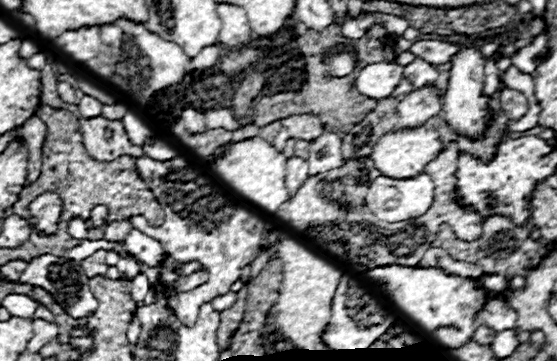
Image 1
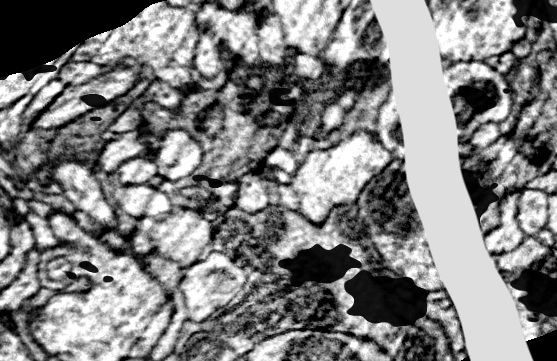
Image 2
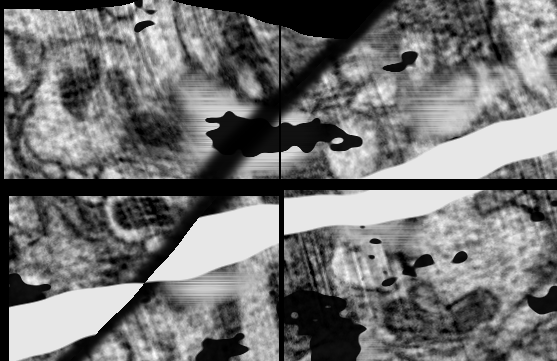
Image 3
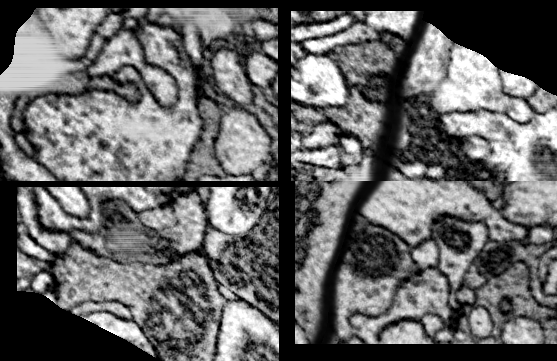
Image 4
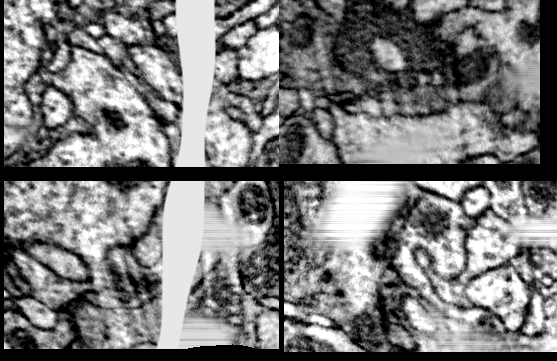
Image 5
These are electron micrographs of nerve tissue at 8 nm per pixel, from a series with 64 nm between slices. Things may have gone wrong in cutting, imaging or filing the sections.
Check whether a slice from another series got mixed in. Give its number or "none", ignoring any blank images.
none

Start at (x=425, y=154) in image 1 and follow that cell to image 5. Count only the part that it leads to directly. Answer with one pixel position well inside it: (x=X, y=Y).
(x=227, y=144)

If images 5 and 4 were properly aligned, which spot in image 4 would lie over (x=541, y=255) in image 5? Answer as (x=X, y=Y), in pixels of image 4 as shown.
(x=460, y=321)

